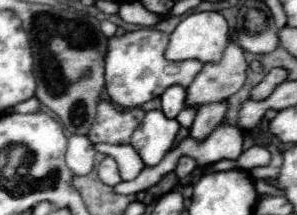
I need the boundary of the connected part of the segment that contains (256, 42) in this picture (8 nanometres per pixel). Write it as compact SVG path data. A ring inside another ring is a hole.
M269 21L269 27L263 31L263 33L257 33L257 35L249 35L249 33L241 33L239 29L239 39L237 43L245 49L245 51L251 51L251 53L271 53L277 45L279 45L279 29L275 27L273 21Z

